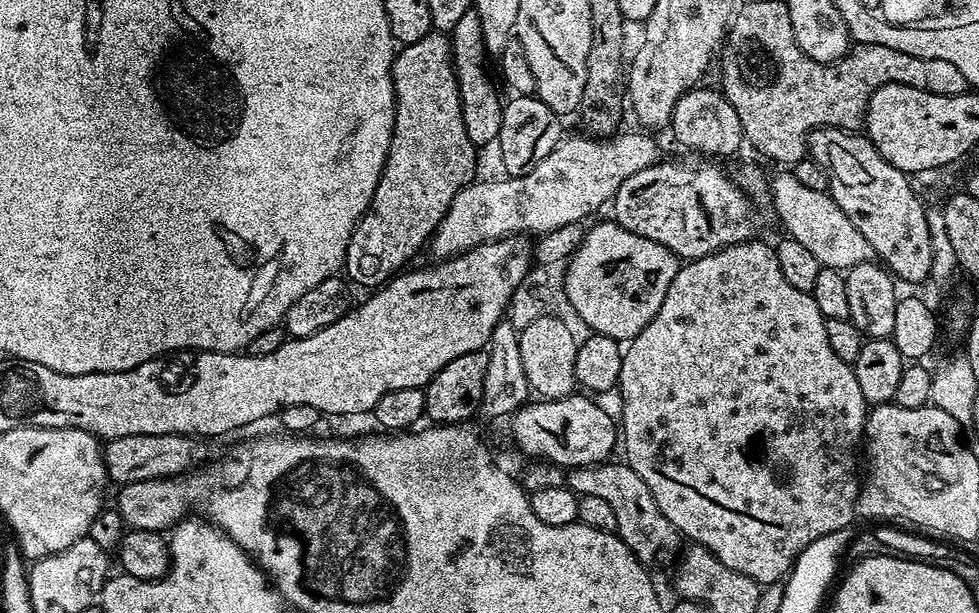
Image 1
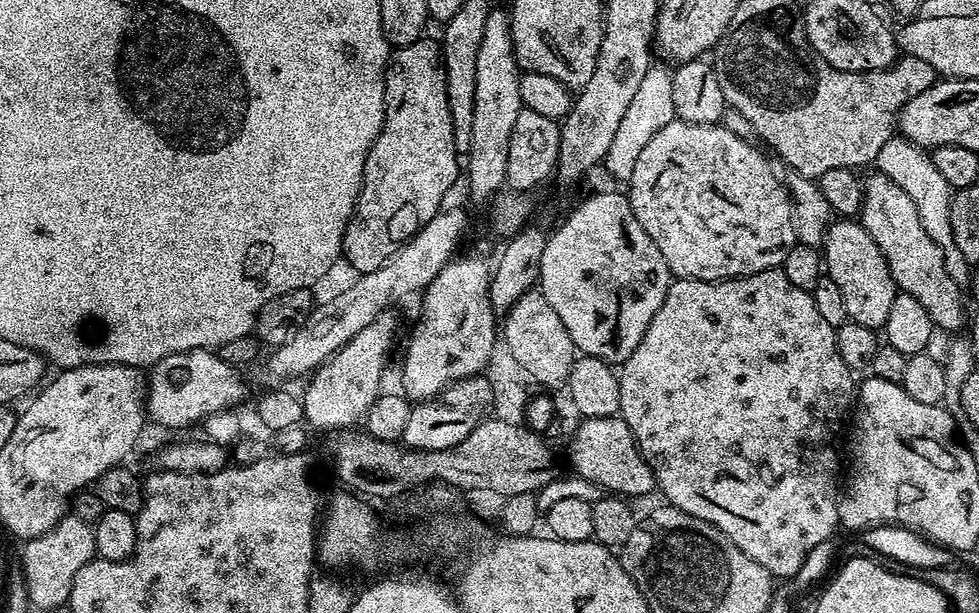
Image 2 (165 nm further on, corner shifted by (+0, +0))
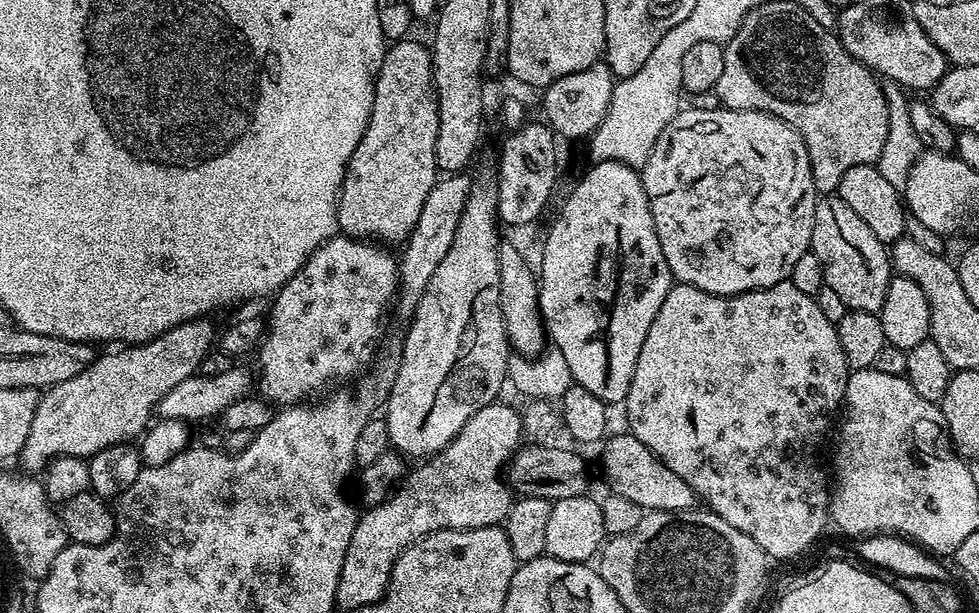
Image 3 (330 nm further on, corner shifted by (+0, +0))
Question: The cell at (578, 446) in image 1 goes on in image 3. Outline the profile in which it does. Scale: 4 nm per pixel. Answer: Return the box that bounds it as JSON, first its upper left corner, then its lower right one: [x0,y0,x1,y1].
[602,435,697,512]

